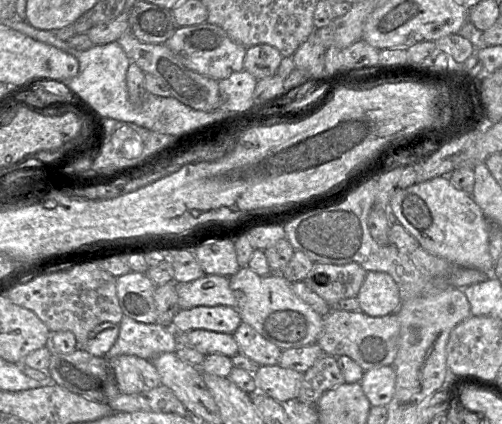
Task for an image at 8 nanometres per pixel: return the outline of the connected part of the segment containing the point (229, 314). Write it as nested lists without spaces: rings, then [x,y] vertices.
[[[197,306],[181,309],[172,320],[176,333],[196,329],[233,334],[242,323],[238,310],[230,306]]]

